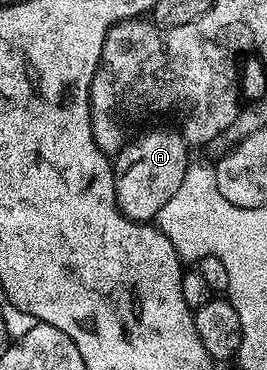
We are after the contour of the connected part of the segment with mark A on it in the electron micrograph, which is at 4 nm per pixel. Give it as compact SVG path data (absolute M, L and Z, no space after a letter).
M173 131L146 132L138 137L135 135L117 152L113 161L114 185L118 208L127 220L153 221L160 214L164 202L176 194L186 173L188 145L183 140L181 131Z

